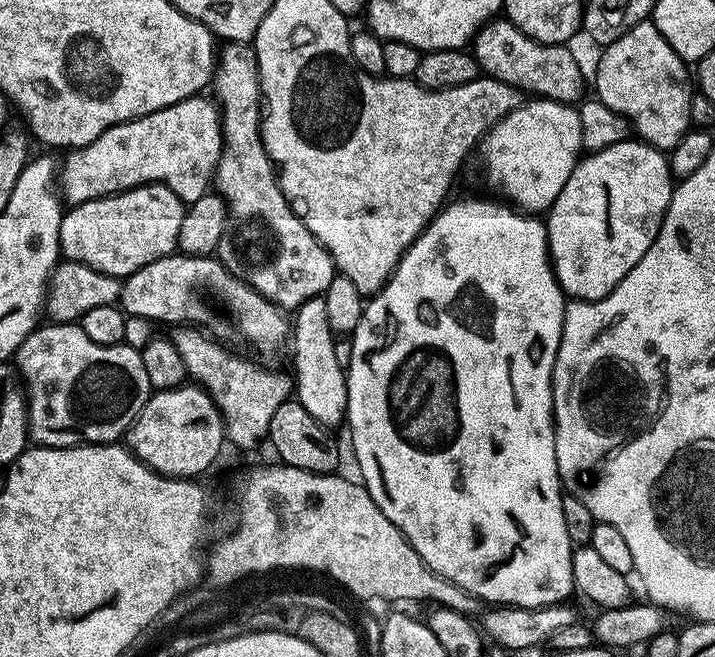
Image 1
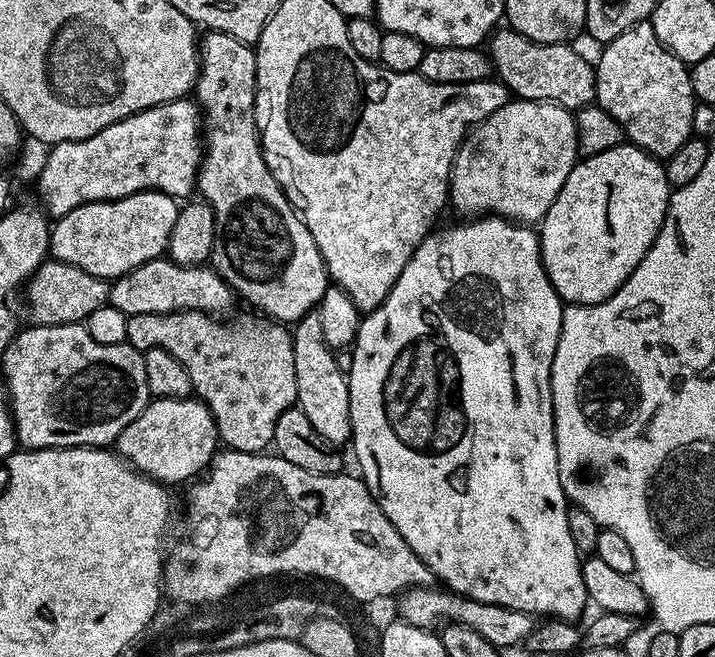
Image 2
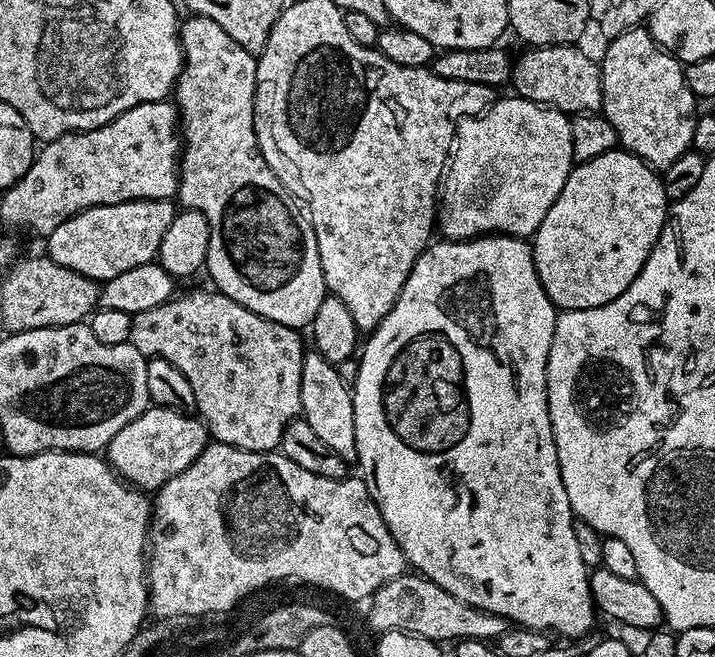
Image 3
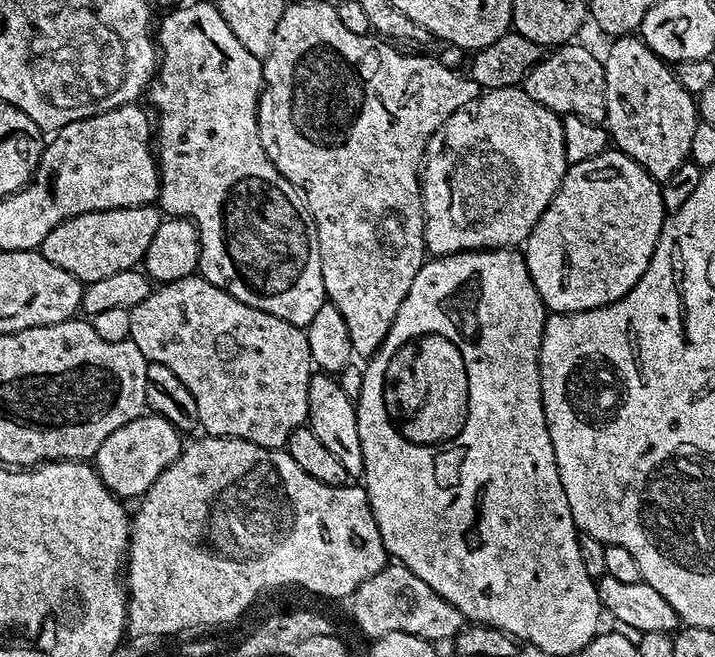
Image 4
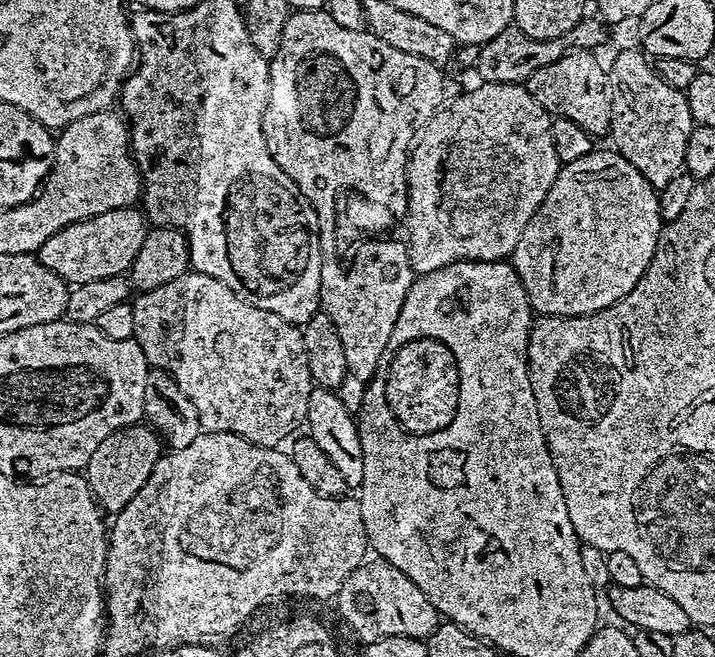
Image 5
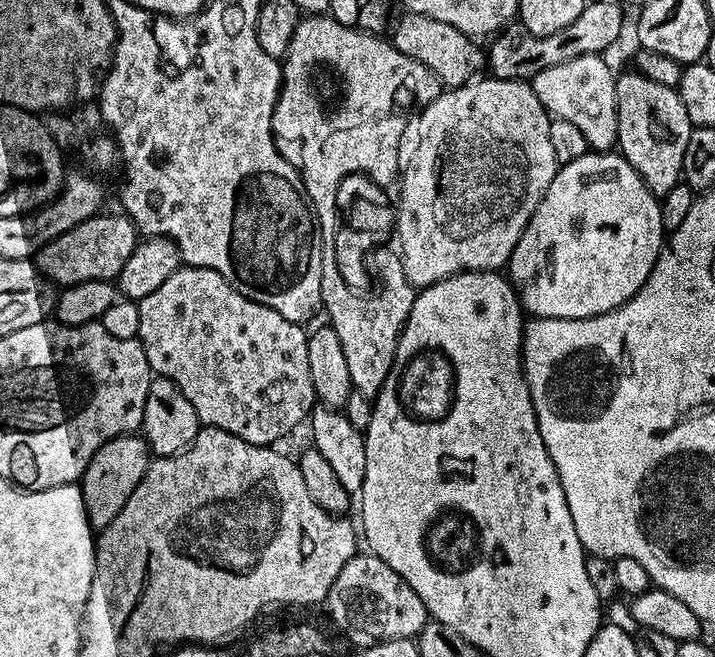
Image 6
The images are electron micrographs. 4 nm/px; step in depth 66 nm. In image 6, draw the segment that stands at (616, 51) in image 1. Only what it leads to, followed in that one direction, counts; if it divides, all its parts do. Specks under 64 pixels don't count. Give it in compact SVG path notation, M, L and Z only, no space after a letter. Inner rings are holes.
M629 70L616 76L616 105L618 106L618 145L619 155L624 157L630 166L642 178L642 182L657 198L663 198L674 190L674 186L681 183L684 175L684 159L686 158L686 142L690 142L693 124L690 114L682 102L679 91L670 86L662 86L646 78L641 72Z

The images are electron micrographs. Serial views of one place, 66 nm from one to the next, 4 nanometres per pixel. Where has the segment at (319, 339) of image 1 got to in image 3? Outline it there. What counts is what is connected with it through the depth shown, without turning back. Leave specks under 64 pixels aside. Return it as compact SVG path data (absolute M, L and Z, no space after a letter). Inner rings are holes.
M315 350L305 351L302 370L302 394L300 395L302 418L313 428L314 434L334 450L345 462L356 460L354 438L354 402L352 389L339 376L337 365L326 362Z

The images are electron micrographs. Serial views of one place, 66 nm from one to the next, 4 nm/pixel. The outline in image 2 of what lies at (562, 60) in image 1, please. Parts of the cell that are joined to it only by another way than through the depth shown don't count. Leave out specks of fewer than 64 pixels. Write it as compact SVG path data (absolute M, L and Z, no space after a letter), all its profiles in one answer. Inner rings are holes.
M504 26L492 33L486 51L492 57L495 75L513 97L557 104L569 110L585 108L595 101L596 69L568 44L539 44Z

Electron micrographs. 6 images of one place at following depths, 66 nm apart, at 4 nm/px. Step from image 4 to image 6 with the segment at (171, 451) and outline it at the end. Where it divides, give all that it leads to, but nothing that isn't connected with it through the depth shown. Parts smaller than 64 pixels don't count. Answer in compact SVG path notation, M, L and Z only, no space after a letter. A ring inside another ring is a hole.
M136 434L117 436L116 439L102 445L98 454L94 454L82 477L84 509L87 512L88 523L93 529L103 530L107 524L114 522L114 518L118 518L118 510L126 506L126 498L134 494L134 486L142 482L149 463L148 443Z

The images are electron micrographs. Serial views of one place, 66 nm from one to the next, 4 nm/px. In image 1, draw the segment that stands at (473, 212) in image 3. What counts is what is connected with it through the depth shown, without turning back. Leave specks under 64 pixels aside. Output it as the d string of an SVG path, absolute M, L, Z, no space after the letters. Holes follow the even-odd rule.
M543 98L529 101L521 103L518 110L506 114L484 133L478 153L489 186L497 188L505 201L525 213L544 214L562 194L566 178L570 178L582 159L582 122L572 104Z

